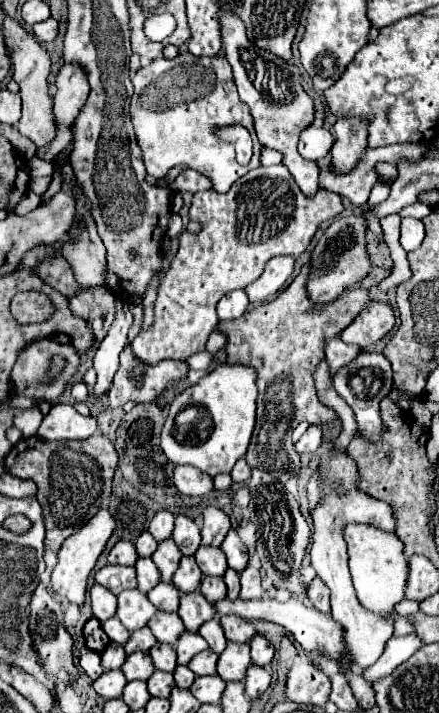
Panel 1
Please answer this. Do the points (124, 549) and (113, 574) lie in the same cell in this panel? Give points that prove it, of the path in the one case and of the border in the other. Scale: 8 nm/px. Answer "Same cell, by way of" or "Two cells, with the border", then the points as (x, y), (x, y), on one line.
Two cells, with the border (108, 563), (112, 565), (135, 566)

